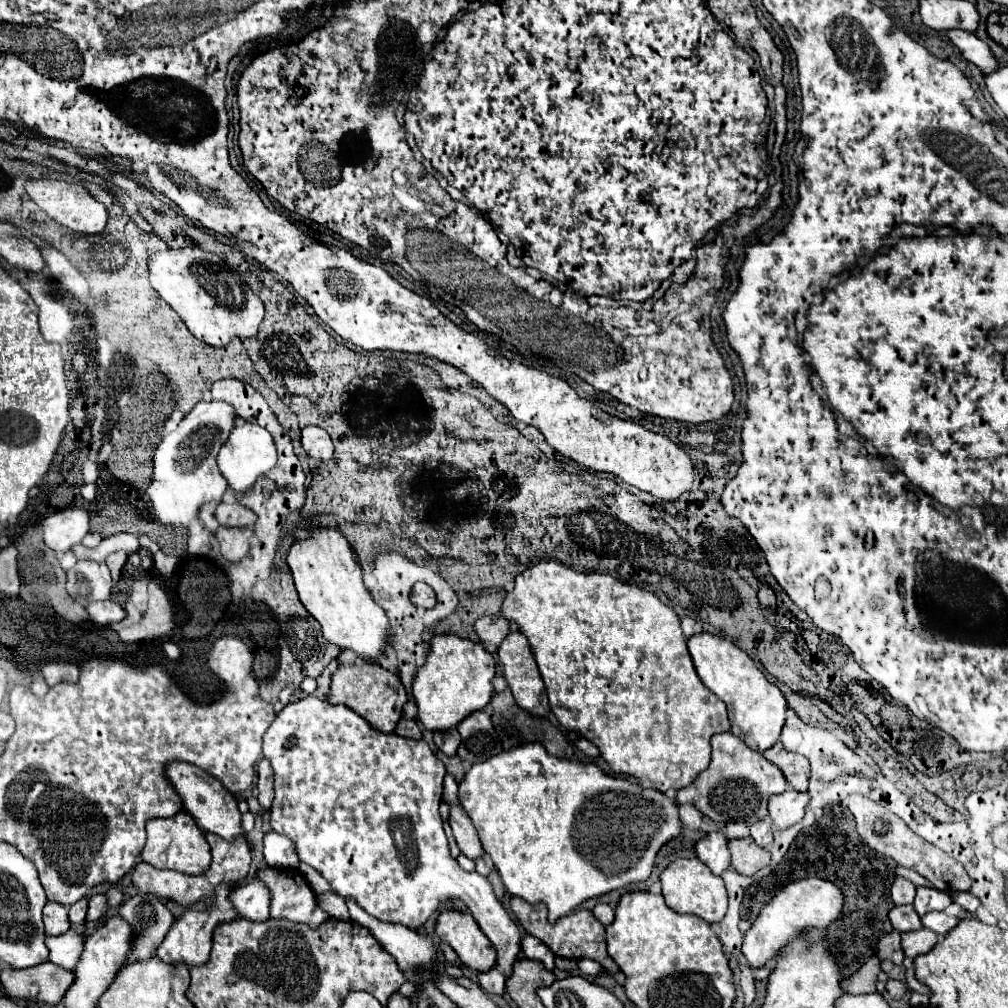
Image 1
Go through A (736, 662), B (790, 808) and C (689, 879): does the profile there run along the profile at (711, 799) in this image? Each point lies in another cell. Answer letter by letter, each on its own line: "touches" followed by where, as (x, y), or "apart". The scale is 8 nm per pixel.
A: touches (745, 743)
B: touches (771, 797)
C: apart

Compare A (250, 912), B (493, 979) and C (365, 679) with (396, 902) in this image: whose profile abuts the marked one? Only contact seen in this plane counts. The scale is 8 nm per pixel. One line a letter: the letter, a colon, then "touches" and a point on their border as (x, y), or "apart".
A: apart
B: touches (501, 971)
C: touches (358, 714)

